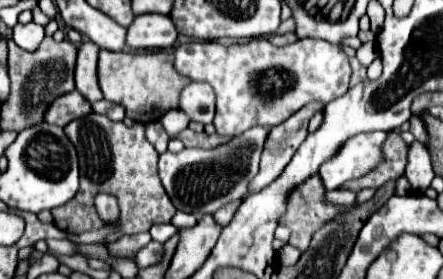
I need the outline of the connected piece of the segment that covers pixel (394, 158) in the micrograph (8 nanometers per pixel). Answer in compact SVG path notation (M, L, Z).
M388 133L388 139L384 143L384 155L386 155L386 161L376 167L374 171L370 171L368 175L356 179L356 181L348 181L344 183L344 187L348 189L364 189L364 187L382 187L384 183L392 181L392 179L398 179L404 175L406 171L406 165L408 165L408 149L410 145L398 135L398 133Z

